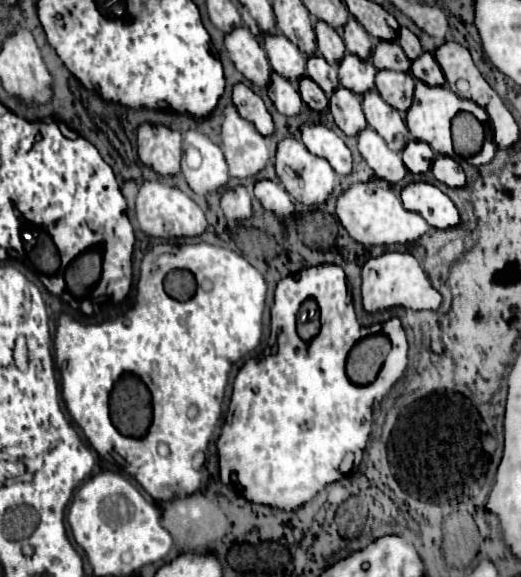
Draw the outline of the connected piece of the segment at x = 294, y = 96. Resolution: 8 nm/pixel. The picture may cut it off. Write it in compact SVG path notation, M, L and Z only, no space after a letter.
M272 73L268 95L270 95L274 107L278 109L278 113L288 115L288 117L294 117L294 115L300 115L302 113L302 97L300 97L300 91L288 79Z

